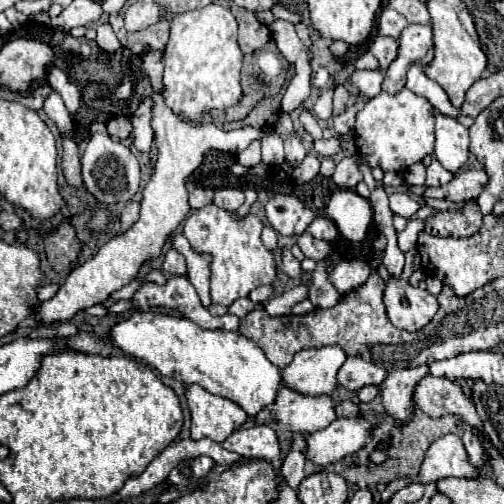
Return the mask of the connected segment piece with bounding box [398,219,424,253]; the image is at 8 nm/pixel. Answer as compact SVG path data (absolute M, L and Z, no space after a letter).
M414 219L414 221L408 221L408 225L406 225L406 229L402 231L402 233L398 233L398 247L400 247L400 251L410 251L410 249L414 249L416 247L416 235L418 235L418 231L422 231L424 229L424 221L420 221L420 219Z

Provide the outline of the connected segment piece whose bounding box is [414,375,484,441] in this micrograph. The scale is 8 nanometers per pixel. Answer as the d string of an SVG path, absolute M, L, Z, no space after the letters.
M426 375L414 391L414 403L418 409L428 413L430 417L442 417L448 413L460 415L472 427L472 431L480 437L480 441L484 439L482 419L478 417L474 403L464 395L458 383L446 377Z

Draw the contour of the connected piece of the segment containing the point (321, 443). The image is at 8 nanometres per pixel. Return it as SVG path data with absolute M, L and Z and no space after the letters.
M364 417L336 419L306 439L306 459L316 465L336 463L338 459L360 451L372 441L374 425Z

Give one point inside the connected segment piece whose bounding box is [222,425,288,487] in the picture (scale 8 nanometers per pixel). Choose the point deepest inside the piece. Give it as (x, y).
(259, 441)

